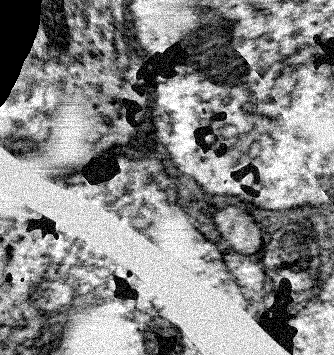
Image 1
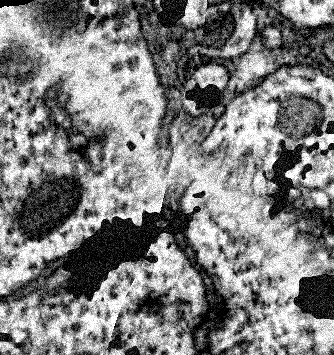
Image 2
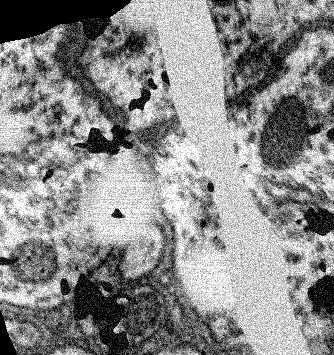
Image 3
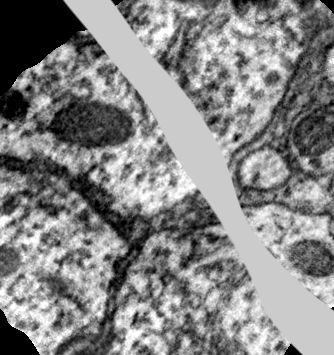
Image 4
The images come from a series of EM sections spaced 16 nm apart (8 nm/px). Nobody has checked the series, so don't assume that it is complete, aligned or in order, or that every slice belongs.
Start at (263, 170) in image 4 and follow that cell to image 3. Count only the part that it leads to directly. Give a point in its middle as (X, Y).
(143, 252)

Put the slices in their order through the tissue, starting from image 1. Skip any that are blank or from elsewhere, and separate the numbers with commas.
1, 2, 3, 4

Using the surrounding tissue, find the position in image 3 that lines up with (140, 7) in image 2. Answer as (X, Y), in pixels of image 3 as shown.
(216, 351)

